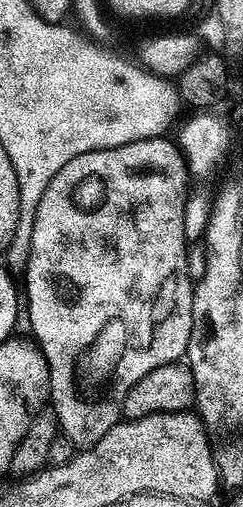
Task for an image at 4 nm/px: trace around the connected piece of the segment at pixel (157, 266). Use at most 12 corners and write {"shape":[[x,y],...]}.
{"shape":[[70,158],[26,316],[74,446],[188,350],[186,165]]}

